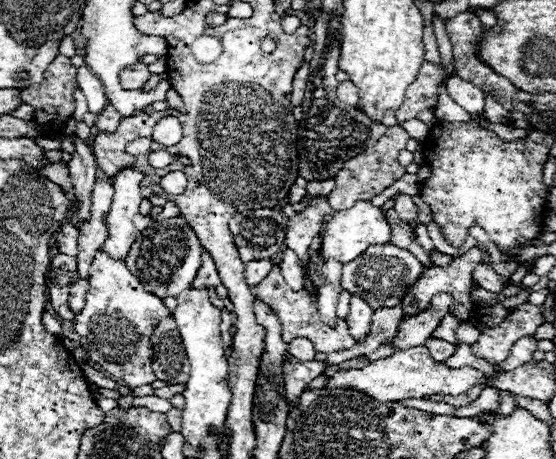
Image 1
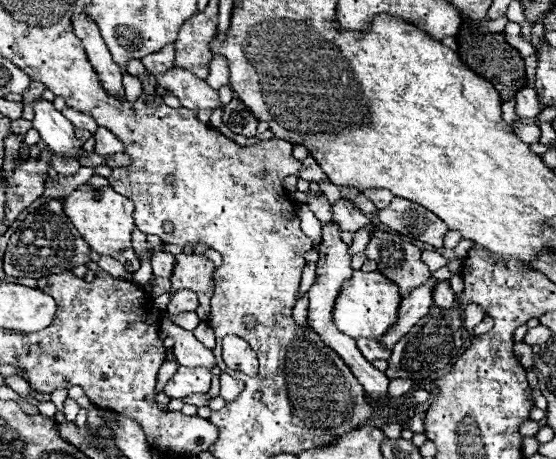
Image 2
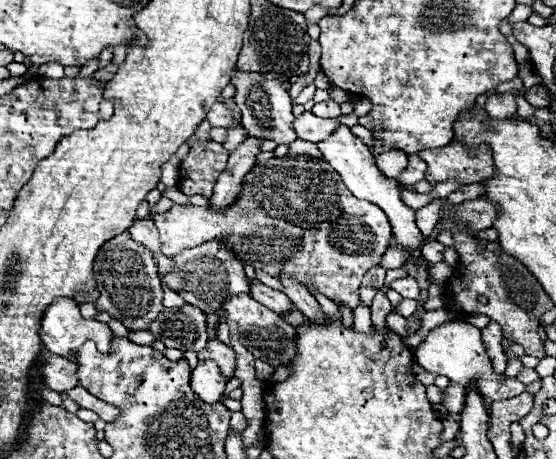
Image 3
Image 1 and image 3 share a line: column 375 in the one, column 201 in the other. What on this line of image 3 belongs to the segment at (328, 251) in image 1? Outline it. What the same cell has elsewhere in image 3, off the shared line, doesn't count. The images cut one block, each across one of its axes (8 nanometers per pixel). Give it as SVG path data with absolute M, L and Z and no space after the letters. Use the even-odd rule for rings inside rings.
M284 156L284 158L270 158L266 164L256 164L252 170L250 170L250 176L254 180L254 184L244 184L242 186L242 192L236 196L236 202L232 202L232 206L224 208L224 210L216 210L212 206L180 206L180 204L174 204L168 212L160 212L154 216L154 222L156 222L156 228L160 232L160 242L162 242L162 252L168 254L168 256L176 256L180 250L186 250L186 248L194 248L194 246L200 246L204 242L210 242L210 240L224 240L224 244L238 256L238 260L242 260L244 264L250 264L254 266L254 270L262 270L270 276L286 276L286 278L294 278L296 282L302 282L310 292L320 292L322 296L334 300L334 302L340 302L344 306L348 306L352 312L358 308L358 288L360 288L360 280L362 276L372 268L372 266L378 266L386 248L390 246L392 242L392 230L390 230L390 222L386 218L386 214L374 206L372 202L366 202L366 200L358 200L350 194L350 190L344 188L344 182L340 178L338 172L332 170L332 166L322 160L322 158L314 158L314 156Z

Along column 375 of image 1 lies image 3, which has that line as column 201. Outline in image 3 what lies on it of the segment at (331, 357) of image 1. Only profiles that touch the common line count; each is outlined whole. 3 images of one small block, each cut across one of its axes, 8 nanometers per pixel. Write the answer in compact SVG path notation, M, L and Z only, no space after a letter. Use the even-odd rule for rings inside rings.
M182 306L182 308L166 308L152 324L150 332L164 342L168 348L176 350L202 350L206 348L206 324L204 312L198 306Z

